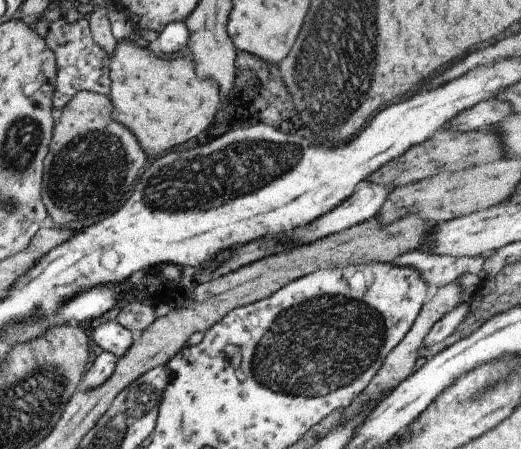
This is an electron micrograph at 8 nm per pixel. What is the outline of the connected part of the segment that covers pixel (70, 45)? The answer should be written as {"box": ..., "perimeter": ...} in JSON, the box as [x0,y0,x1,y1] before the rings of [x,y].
{"box":[33,17,110,113],"perimeter":[[[65,17],[52,22],[40,21],[33,24],[34,31],[45,39],[47,46],[54,52],[58,68],[53,95],[53,113],[59,111],[81,91],[110,94],[110,57],[99,47],[89,29],[89,19],[83,17],[76,24],[69,24]]]}

